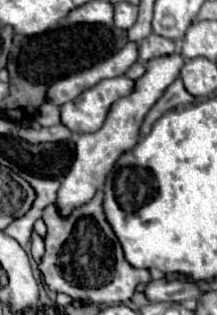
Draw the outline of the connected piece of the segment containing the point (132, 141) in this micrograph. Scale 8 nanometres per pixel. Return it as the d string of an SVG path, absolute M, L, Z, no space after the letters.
M180 52L168 54L168 58L152 58L152 62L146 62L144 76L136 80L132 94L128 94L112 104L104 126L98 132L80 134L80 138L76 142L76 160L58 190L58 208L62 214L70 214L76 206L82 206L84 202L88 202L96 194L96 190L104 186L104 178L112 170L116 160L124 152L132 150L132 146L136 146L136 142L140 138L140 124L142 124L146 112L154 106L154 102L160 98L160 94L164 94L164 90L178 78L182 64L184 64L184 58Z

